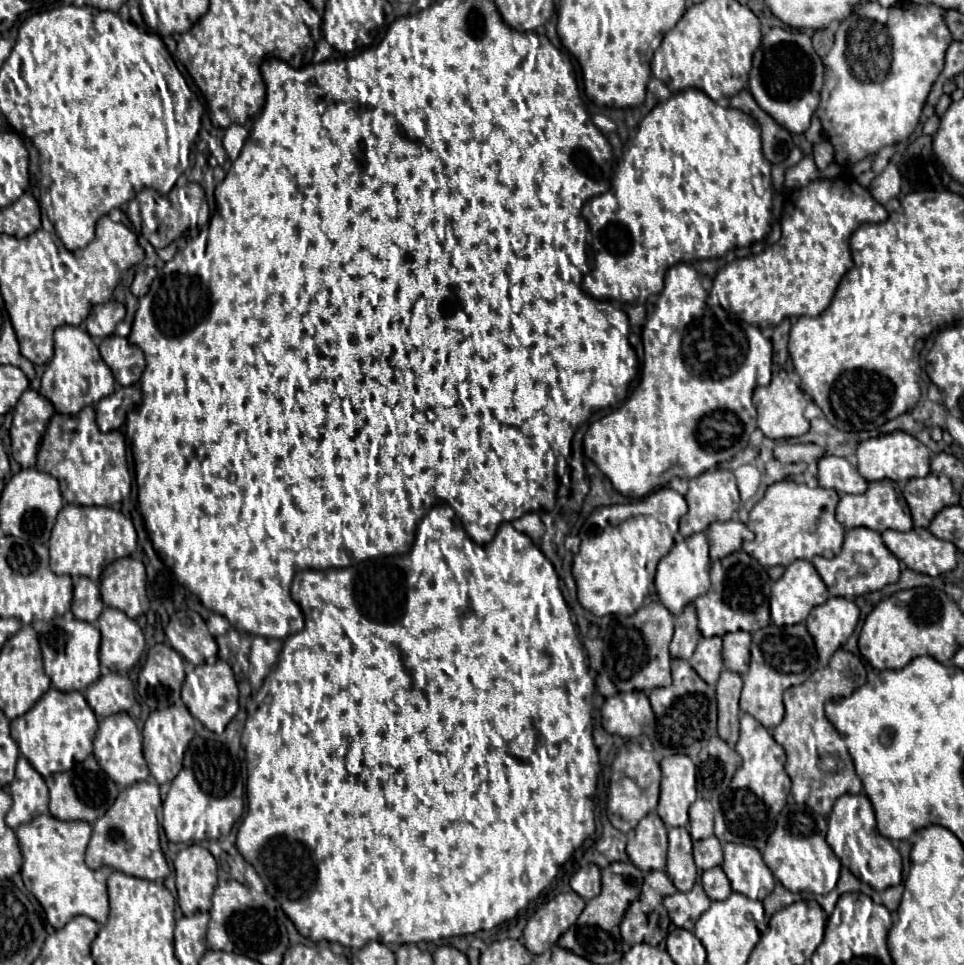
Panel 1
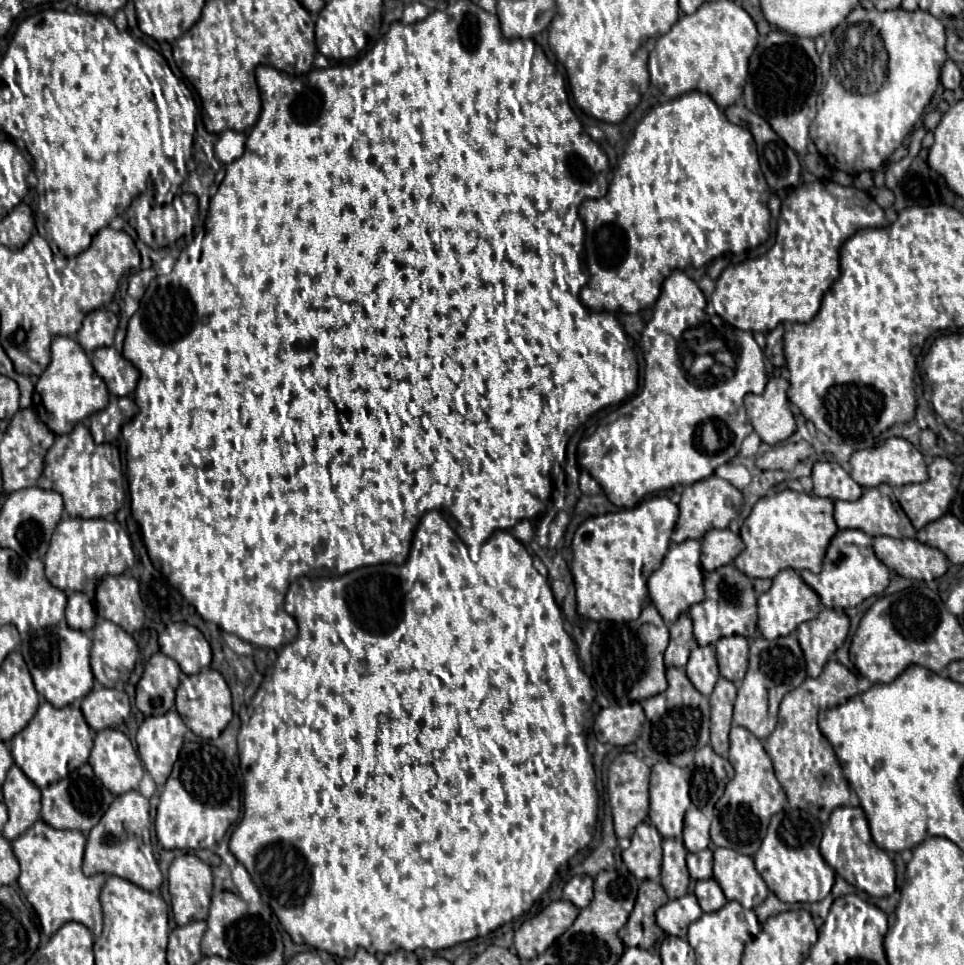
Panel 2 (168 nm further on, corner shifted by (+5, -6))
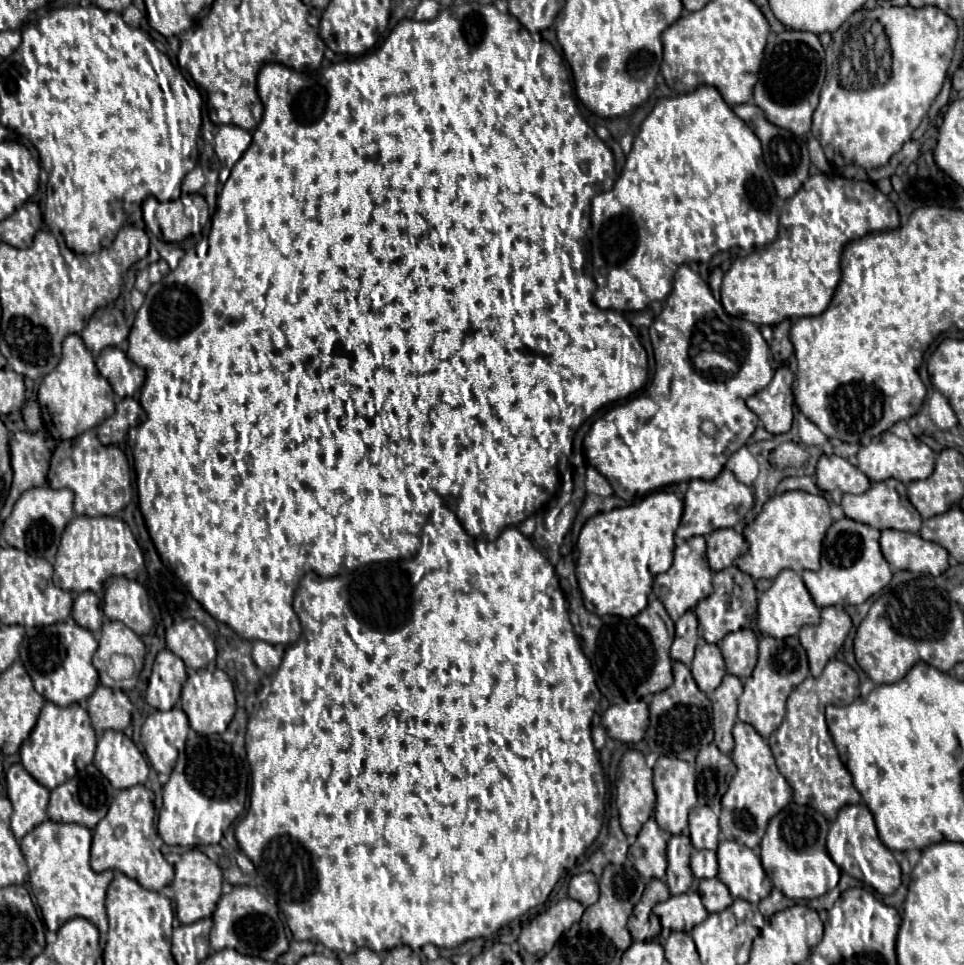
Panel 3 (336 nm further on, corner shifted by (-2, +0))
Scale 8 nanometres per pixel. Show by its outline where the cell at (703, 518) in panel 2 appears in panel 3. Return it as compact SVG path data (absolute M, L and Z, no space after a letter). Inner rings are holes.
M723 469L723 473L713 481L701 481L701 479L691 481L683 503L685 503L685 511L681 517L681 525L677 527L677 535L689 539L695 535L707 535L715 529L727 529L743 521L745 513L753 507L755 497L745 483L739 483L731 471Z

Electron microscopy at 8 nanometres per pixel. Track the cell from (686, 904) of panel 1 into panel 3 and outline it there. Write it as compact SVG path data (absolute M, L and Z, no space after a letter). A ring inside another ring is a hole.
M687 891L683 895L671 895L667 901L655 905L653 913L659 917L661 925L669 931L687 931L707 919L707 909L701 903L699 893Z

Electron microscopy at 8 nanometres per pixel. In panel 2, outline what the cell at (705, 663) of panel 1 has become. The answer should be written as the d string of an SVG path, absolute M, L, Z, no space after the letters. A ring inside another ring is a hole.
M714 645L708 647L696 647L690 653L690 659L686 663L686 675L692 679L692 685L702 693L710 695L720 673L716 665L716 649Z

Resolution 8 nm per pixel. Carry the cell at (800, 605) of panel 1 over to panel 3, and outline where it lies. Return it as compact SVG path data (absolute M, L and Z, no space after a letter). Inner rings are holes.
M783 571L773 579L773 585L759 597L757 607L757 627L761 633L771 637L791 637L797 635L803 625L817 625L819 623L819 609L813 603L803 579L795 571Z

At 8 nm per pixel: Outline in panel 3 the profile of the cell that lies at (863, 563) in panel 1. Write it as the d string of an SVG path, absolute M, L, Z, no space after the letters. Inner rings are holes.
M839 519L827 529L823 539L823 555L819 571L803 571L803 581L817 607L847 607L861 605L871 595L879 593L891 581L891 567L879 549L879 529L857 523L853 519Z

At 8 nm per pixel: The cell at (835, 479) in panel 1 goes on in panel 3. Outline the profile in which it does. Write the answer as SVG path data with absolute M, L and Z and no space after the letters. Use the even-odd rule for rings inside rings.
M821 455L817 463L817 487L821 491L839 489L843 493L865 493L869 479L847 459L837 455Z

